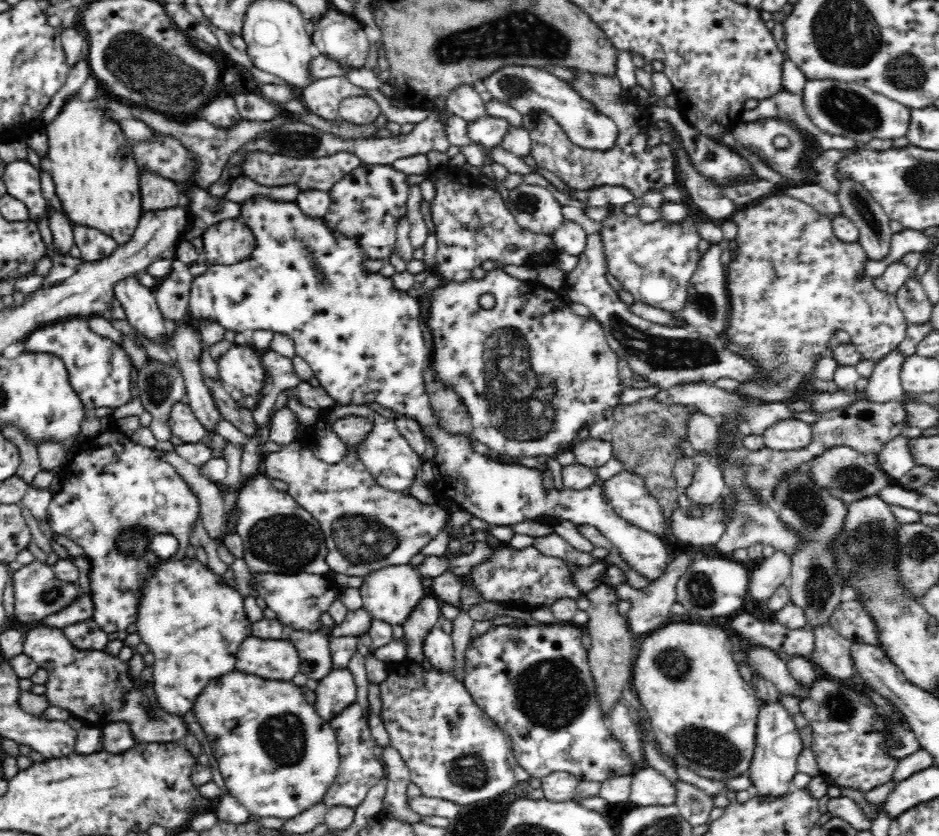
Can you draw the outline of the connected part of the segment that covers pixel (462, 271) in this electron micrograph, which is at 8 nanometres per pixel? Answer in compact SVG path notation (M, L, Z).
M452 152L428 153L430 167L427 174L436 187L436 197L429 206L437 238L435 265L432 270L440 274L445 282L462 283L471 280L472 270L481 267L486 260L533 268L536 263L555 264L552 258L556 251L551 250L553 238L522 228L516 223L499 192L477 183L463 168L452 166L451 157Z

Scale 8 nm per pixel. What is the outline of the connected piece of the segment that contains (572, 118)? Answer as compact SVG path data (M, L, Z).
M506 66L496 70L494 74L484 78L481 88L490 92L494 99L508 103L508 106L513 106L516 110L524 114L531 114L536 111L548 113L562 128L562 131L570 139L570 143L584 149L606 151L611 150L612 146L616 145L618 136L618 127L616 123L608 118L602 112L596 109L596 105L592 102L580 97L578 91L574 91L574 87L566 81L556 77L547 67L535 66Z

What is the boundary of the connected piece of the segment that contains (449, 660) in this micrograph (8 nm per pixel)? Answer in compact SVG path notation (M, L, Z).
M440 625L430 630L423 652L426 661L430 662L433 669L442 673L453 673L456 668L453 639L451 634L446 634Z

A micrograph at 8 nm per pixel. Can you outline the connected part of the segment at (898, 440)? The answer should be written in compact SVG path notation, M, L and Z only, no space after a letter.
M898 435L883 446L875 456L877 466L880 467L894 482L904 476L914 465L907 442L909 438Z

